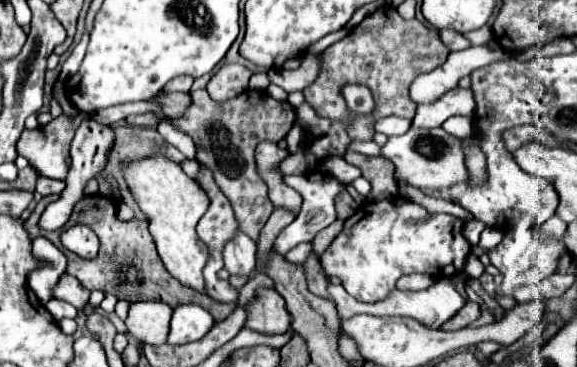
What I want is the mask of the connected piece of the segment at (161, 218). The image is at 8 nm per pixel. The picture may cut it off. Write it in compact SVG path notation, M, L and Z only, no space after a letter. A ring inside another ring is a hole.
M158 153L128 161L124 165L124 179L138 207L148 217L148 231L154 237L164 267L180 283L204 293L202 267L208 259L208 247L204 247L204 243L198 239L196 225L210 205L206 193L180 169L178 163Z

